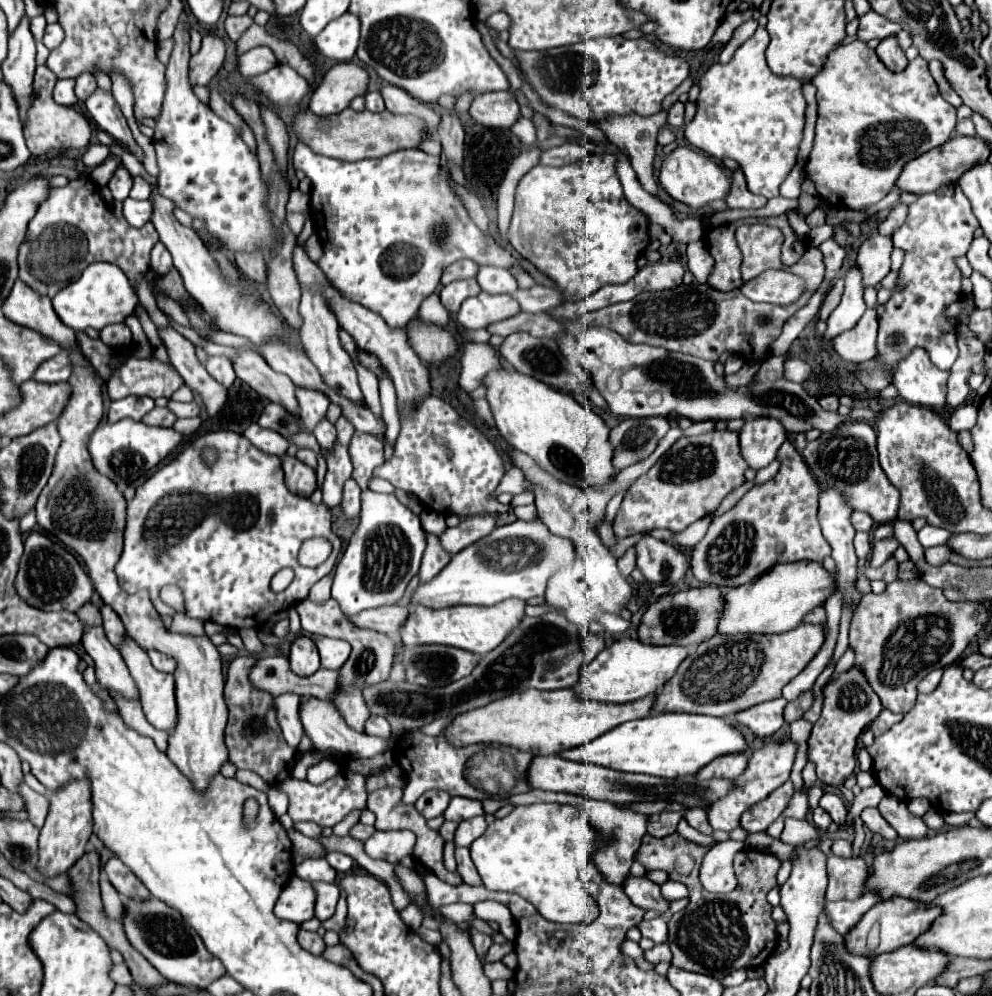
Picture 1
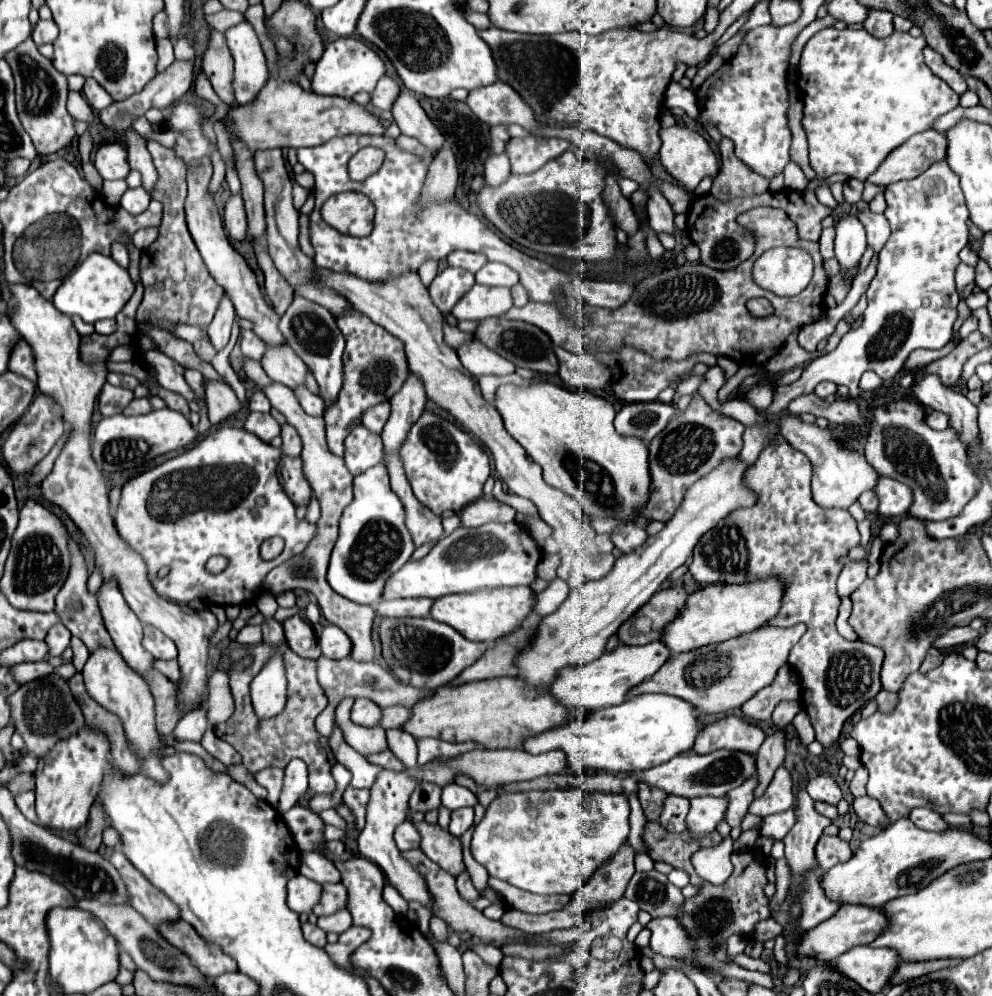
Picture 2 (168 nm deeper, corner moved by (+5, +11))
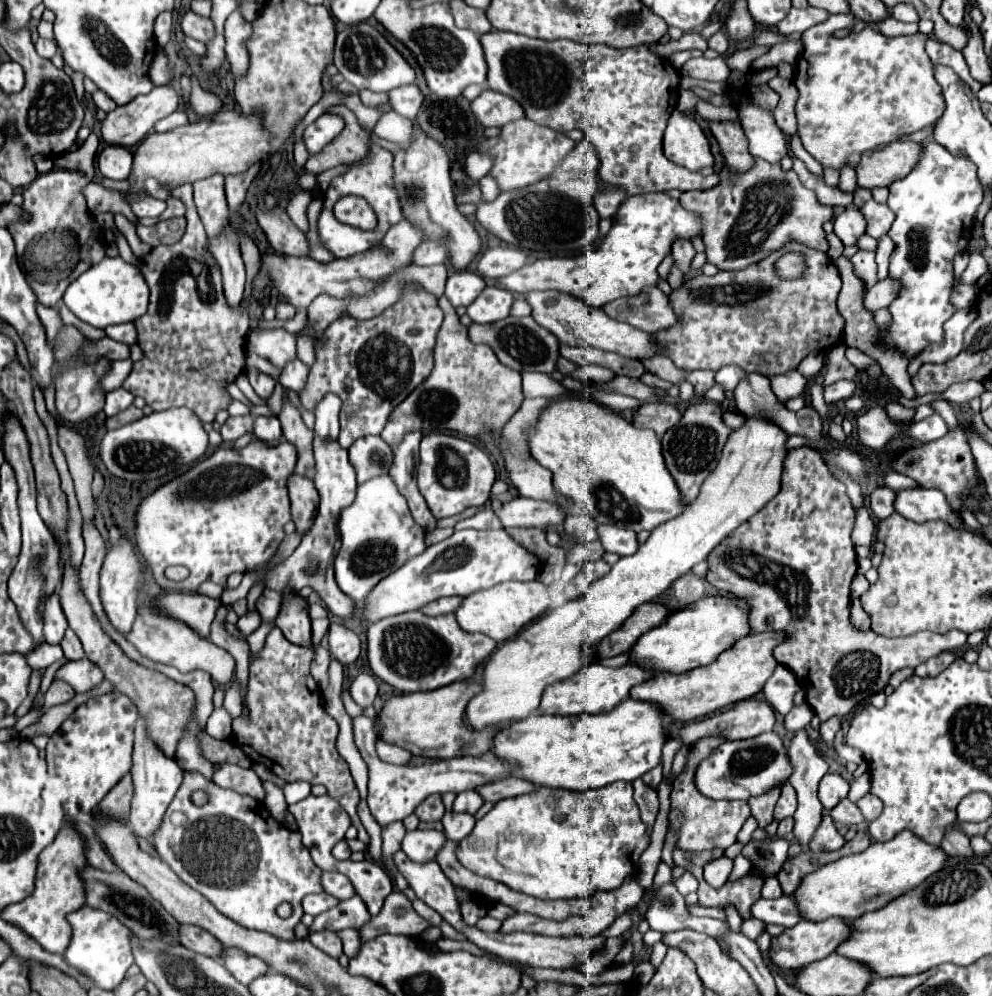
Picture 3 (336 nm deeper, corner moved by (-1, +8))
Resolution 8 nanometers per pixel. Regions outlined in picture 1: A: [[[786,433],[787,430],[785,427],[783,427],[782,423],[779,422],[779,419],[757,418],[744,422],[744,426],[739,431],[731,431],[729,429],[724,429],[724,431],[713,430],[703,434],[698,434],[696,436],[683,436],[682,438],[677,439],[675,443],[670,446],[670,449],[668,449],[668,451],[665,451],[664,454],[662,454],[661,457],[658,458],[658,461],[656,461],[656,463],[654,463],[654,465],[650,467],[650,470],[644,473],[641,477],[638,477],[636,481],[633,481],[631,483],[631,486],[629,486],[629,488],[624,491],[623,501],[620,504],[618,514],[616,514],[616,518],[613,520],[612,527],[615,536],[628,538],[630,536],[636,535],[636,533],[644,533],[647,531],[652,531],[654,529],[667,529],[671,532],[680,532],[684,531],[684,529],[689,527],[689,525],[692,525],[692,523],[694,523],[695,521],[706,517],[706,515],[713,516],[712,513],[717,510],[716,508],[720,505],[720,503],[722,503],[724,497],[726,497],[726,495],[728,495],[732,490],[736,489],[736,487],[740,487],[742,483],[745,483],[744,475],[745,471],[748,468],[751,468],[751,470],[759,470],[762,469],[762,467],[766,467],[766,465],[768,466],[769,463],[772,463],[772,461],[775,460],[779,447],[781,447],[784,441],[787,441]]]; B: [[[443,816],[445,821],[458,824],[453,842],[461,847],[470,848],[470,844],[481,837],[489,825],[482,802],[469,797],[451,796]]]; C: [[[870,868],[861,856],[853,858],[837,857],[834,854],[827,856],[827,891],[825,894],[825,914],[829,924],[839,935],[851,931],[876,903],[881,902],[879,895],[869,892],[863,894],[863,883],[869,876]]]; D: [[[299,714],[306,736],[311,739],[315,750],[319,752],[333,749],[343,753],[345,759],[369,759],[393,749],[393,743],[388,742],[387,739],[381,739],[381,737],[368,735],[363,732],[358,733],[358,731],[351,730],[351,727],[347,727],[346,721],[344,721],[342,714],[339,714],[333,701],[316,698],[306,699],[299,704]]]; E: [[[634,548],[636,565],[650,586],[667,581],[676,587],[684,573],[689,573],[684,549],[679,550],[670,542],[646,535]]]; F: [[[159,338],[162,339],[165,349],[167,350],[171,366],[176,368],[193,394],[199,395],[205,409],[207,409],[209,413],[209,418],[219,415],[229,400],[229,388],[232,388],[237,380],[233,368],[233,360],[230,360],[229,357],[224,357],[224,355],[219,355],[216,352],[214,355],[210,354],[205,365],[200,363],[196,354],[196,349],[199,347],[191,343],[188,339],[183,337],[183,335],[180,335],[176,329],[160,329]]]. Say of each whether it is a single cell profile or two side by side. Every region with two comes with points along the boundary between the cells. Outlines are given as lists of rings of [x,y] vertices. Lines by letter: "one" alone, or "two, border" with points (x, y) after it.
A: two, border (739, 431), (738, 446), (742, 457), (749, 467)
B: two, border (485, 815), (473, 816), (462, 820), (459, 824)
C: two, border (863, 894), (855, 899), (839, 898), (837, 900), (825, 900)
D: one
E: one
F: two, border (205, 365), (204, 367), (228, 388)

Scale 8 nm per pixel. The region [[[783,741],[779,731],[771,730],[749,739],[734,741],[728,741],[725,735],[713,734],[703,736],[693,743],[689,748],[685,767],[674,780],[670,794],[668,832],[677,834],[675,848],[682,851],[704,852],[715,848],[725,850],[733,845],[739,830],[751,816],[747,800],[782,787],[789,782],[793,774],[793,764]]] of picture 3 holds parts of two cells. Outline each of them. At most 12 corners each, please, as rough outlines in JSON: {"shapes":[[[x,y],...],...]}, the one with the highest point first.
{"shapes":[[[781,733],[727,740],[699,764],[707,798],[747,801],[794,770]],[[727,737],[689,748],[670,794],[675,848],[725,850],[751,816],[747,801],[707,798],[699,764]]]}

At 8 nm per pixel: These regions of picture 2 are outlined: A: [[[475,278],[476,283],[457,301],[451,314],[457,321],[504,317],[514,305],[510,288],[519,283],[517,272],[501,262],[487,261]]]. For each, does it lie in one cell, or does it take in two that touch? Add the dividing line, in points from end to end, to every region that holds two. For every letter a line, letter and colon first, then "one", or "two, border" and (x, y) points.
A: two, border (476, 283), (502, 285), (509, 289)

